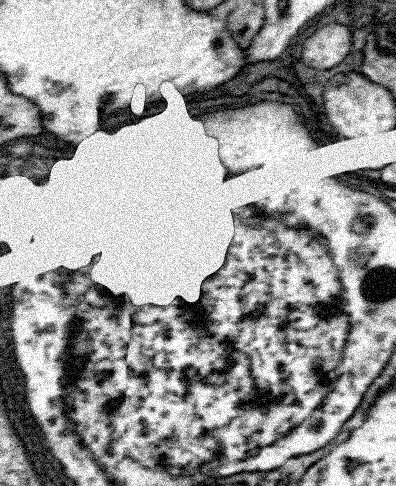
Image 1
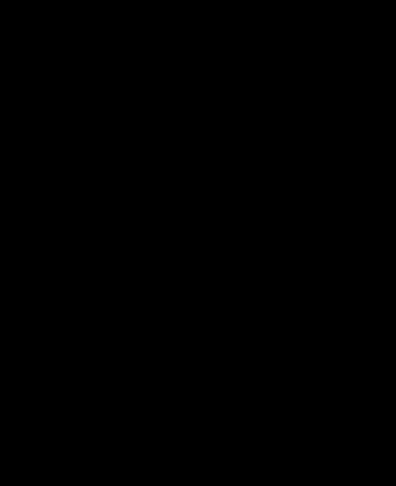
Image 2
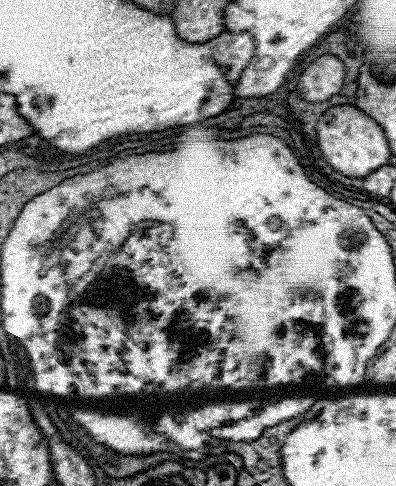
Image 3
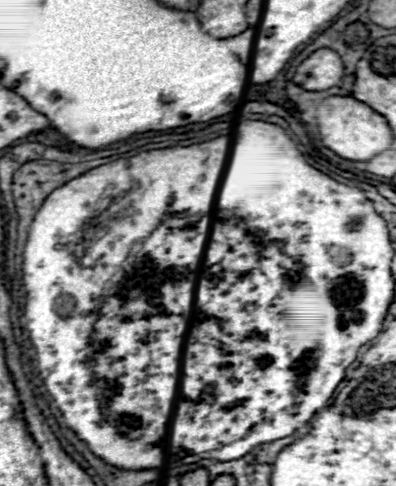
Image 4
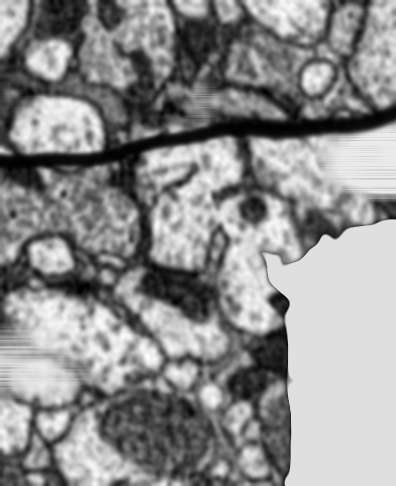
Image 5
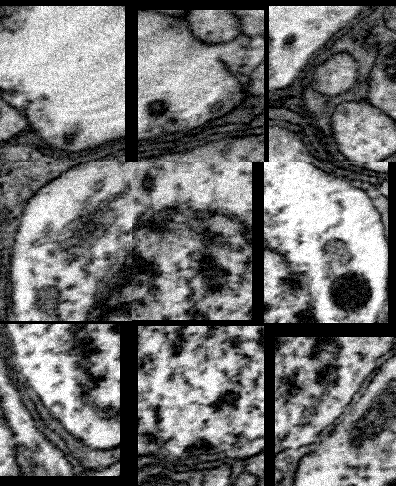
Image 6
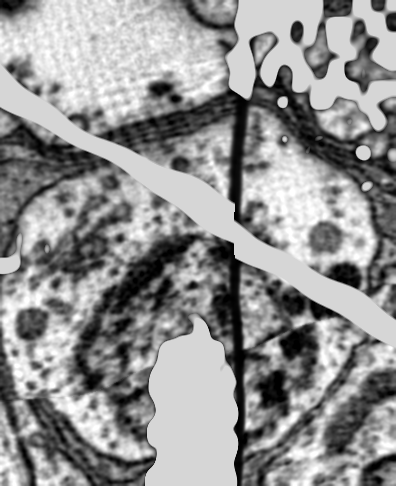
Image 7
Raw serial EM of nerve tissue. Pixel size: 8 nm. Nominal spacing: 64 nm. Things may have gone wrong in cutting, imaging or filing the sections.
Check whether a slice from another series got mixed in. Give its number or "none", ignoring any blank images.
5

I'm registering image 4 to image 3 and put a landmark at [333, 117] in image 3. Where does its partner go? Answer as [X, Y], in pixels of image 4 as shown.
[333, 108]

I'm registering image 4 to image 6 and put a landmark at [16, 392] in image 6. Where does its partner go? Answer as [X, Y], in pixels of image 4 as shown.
[40, 404]

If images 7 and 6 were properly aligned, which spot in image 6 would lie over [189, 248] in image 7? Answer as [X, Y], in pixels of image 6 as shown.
[178, 231]

